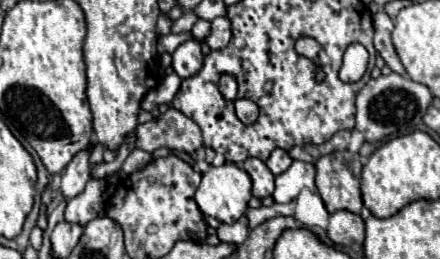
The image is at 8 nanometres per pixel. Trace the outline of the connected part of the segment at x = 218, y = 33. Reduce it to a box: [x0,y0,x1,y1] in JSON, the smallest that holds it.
[206,17,232,49]

